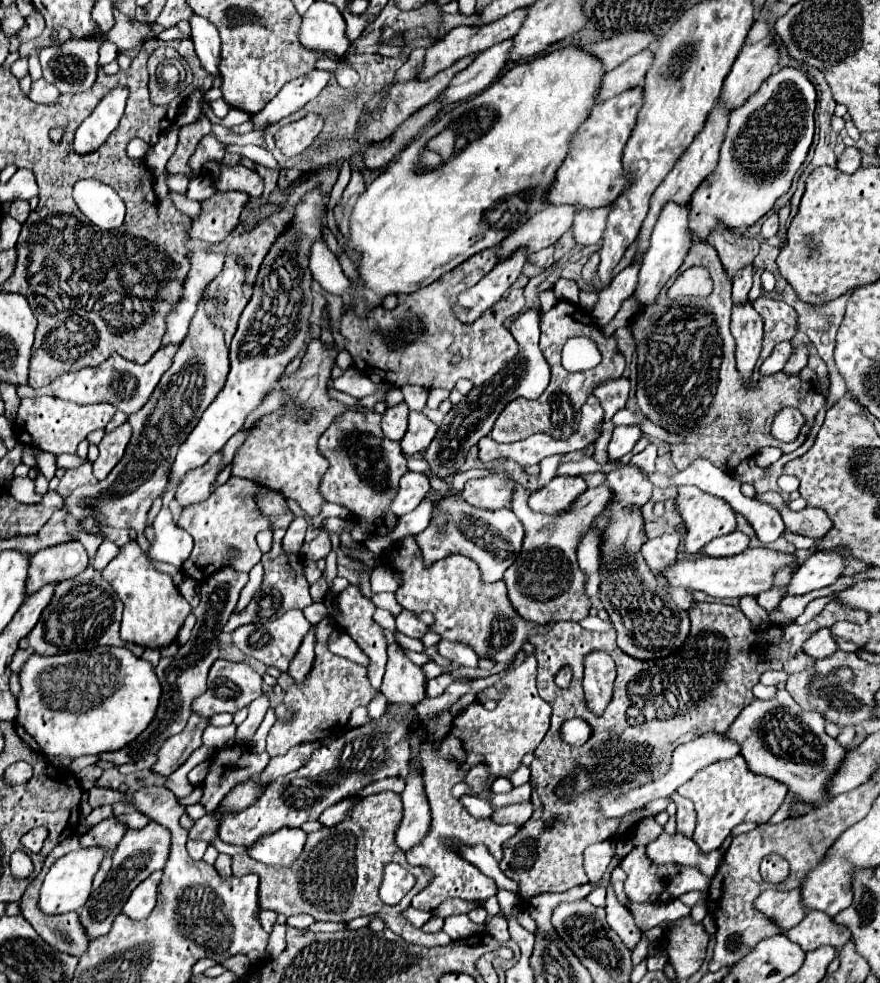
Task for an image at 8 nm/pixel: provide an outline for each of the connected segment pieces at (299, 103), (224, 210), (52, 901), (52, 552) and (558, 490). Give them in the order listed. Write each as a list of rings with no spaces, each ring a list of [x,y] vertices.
[[[312,71],[300,79],[286,83],[278,91],[278,95],[266,105],[266,109],[262,109],[262,113],[252,115],[254,127],[266,129],[270,125],[280,123],[284,117],[296,113],[328,85],[328,79],[330,79],[328,71]]]
[[[216,193],[202,203],[202,215],[194,219],[190,237],[206,243],[220,243],[236,227],[246,201],[246,193]]]
[[[90,847],[90,849],[78,849],[78,851],[70,851],[68,855],[60,857],[48,871],[42,889],[40,889],[40,901],[38,907],[44,913],[56,915],[56,913],[68,913],[68,911],[78,911],[86,899],[92,893],[92,881],[94,875],[98,873],[98,867],[102,863],[102,859],[106,857],[106,849],[98,847]]]
[[[66,541],[62,545],[42,549],[30,559],[26,591],[30,595],[50,581],[64,581],[66,577],[74,577],[76,573],[82,573],[86,565],[88,553],[80,541]]]
[[[576,475],[576,477],[554,477],[548,485],[542,489],[534,491],[530,495],[530,509],[536,513],[548,515],[548,517],[558,517],[560,513],[572,509],[574,501],[588,489],[586,481]]]

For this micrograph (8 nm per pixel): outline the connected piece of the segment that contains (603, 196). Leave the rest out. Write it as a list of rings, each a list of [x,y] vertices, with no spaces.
[[[642,87],[628,89],[618,97],[594,105],[588,121],[576,133],[570,155],[556,173],[556,181],[550,187],[548,201],[562,205],[570,203],[580,209],[594,209],[612,203],[622,189],[626,189],[626,171],[622,169],[622,149],[630,139],[630,133],[638,121],[638,109],[642,109]]]

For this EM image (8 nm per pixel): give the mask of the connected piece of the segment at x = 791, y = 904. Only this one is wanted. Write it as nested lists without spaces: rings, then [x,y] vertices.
[[[768,889],[762,893],[762,897],[756,899],[756,909],[760,909],[764,915],[774,919],[782,933],[786,933],[790,927],[798,925],[804,919],[802,909],[802,889],[792,889],[792,891],[778,891],[778,889]]]

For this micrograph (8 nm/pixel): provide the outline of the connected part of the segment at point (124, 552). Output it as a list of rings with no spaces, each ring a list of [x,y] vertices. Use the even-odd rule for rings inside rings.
[[[128,541],[126,545],[120,547],[118,557],[114,557],[102,569],[102,577],[110,581],[112,589],[124,603],[124,615],[120,627],[120,637],[124,641],[136,643],[140,647],[150,647],[150,649],[168,647],[178,637],[184,619],[192,613],[190,603],[182,597],[172,577],[168,573],[156,571],[136,541]]]

